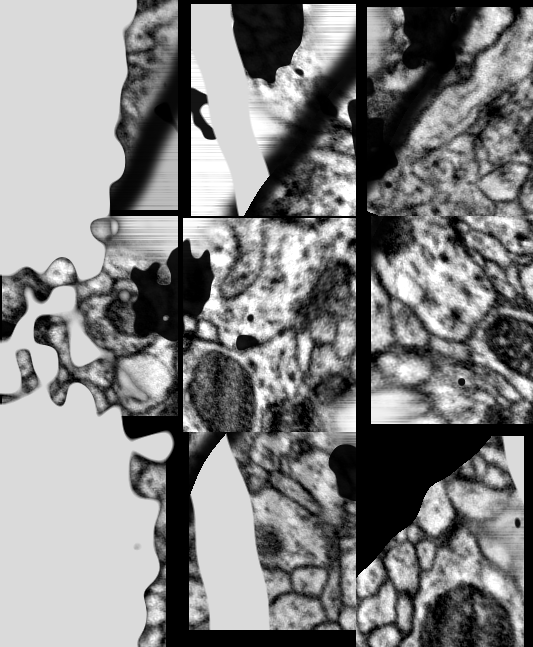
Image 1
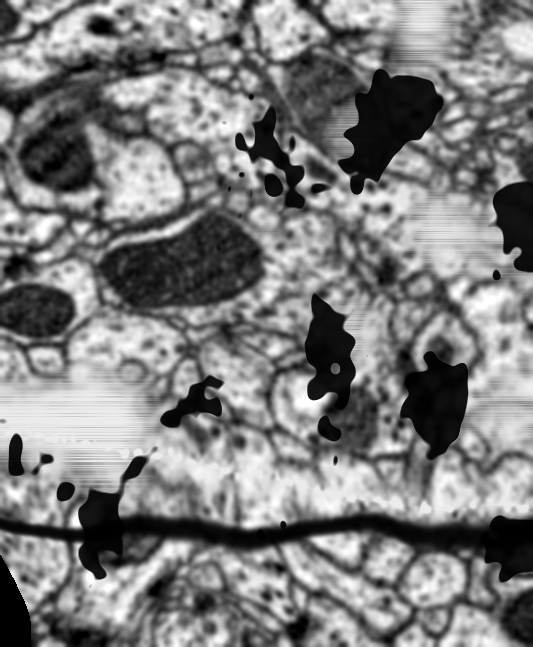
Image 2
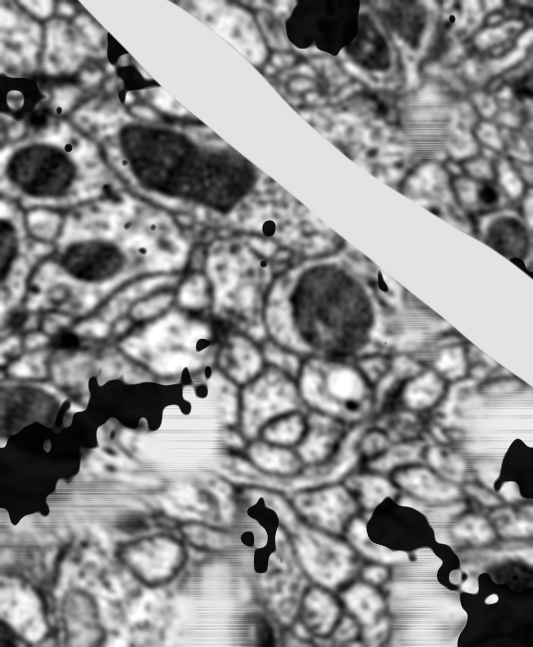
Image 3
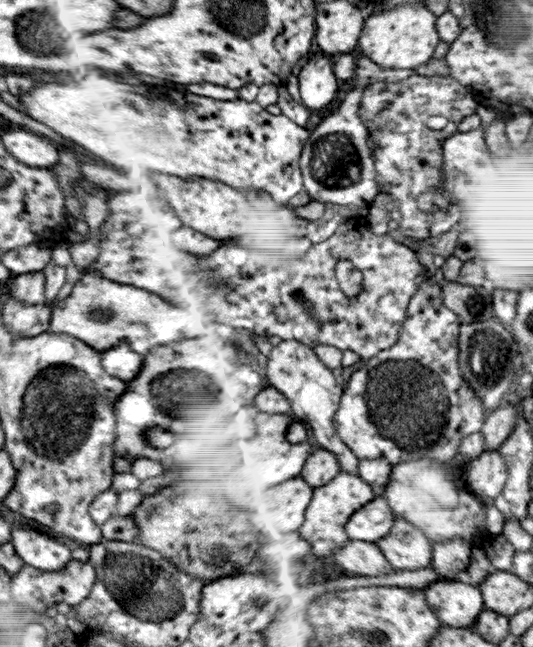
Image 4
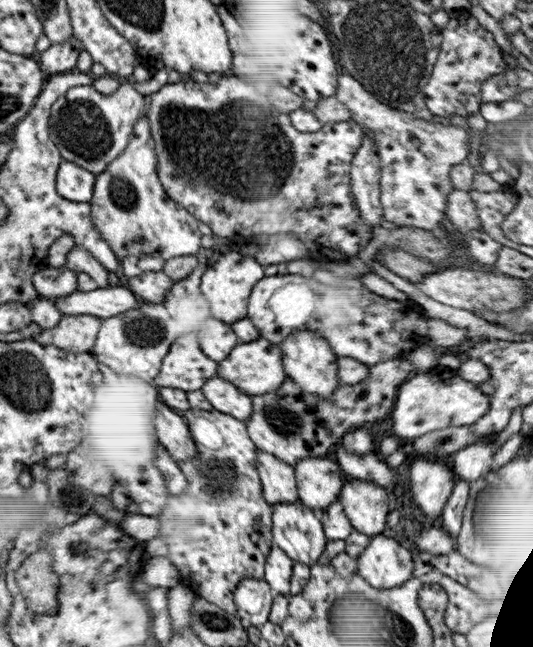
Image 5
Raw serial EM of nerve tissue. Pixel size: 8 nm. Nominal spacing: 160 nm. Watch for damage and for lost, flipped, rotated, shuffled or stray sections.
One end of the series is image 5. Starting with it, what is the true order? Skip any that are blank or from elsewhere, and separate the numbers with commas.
5, 2, 3, 4, 1

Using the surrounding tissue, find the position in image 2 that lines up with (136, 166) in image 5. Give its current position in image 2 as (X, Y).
(107, 315)

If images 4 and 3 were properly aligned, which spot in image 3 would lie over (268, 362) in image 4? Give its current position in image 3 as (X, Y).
(205, 254)

